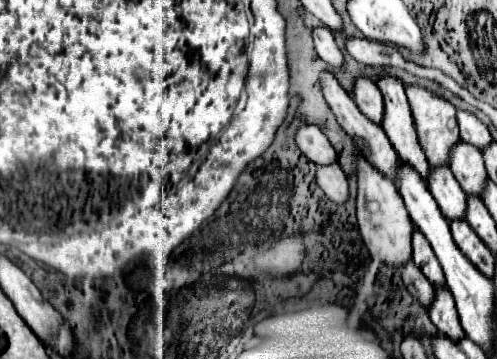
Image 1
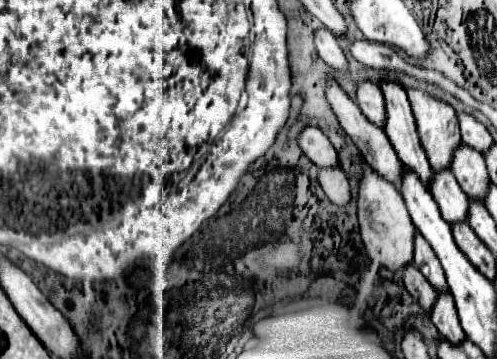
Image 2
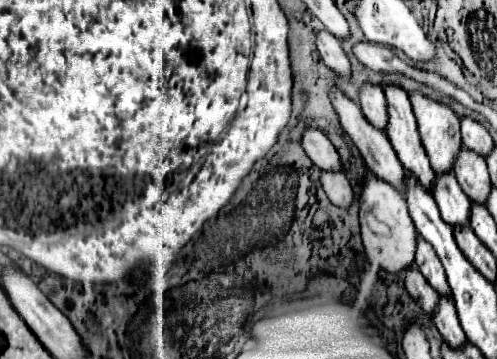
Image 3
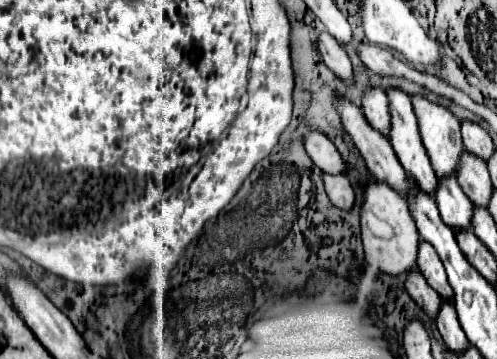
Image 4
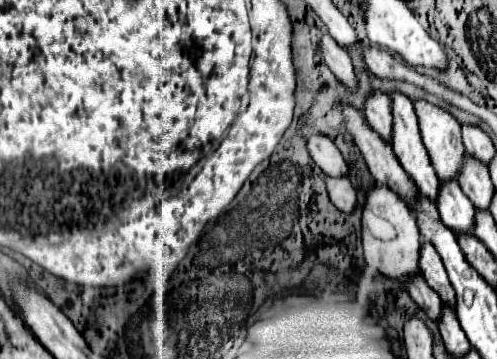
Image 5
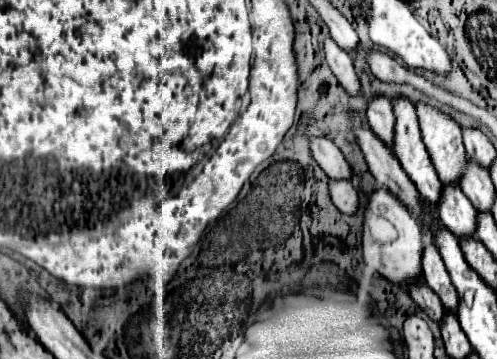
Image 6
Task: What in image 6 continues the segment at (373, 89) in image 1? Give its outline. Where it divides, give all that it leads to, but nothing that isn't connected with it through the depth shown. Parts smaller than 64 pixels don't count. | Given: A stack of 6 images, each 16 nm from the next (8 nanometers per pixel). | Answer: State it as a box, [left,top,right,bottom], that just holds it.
[368,98,396,150]

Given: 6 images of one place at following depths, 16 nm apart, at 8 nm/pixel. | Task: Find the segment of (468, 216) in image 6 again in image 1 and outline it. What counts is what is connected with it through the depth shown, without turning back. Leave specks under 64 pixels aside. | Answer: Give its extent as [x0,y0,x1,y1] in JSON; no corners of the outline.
[428,168,466,222]

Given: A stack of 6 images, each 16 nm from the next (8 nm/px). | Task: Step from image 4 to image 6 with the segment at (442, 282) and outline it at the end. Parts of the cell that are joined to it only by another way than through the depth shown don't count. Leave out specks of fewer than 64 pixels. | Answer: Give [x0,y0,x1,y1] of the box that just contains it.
[422,244,456,314]

